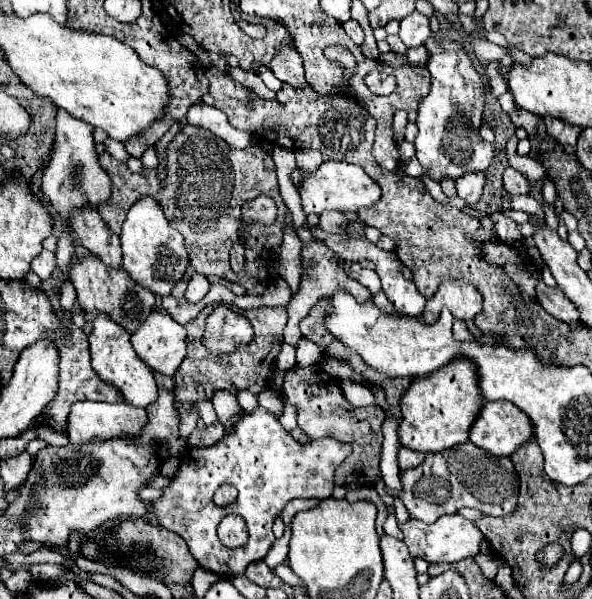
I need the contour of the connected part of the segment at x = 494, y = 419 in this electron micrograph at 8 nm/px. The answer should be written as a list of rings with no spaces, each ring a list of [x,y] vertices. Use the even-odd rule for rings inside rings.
[[[483,401],[469,441],[493,455],[511,455],[533,437],[529,417],[507,401]]]

